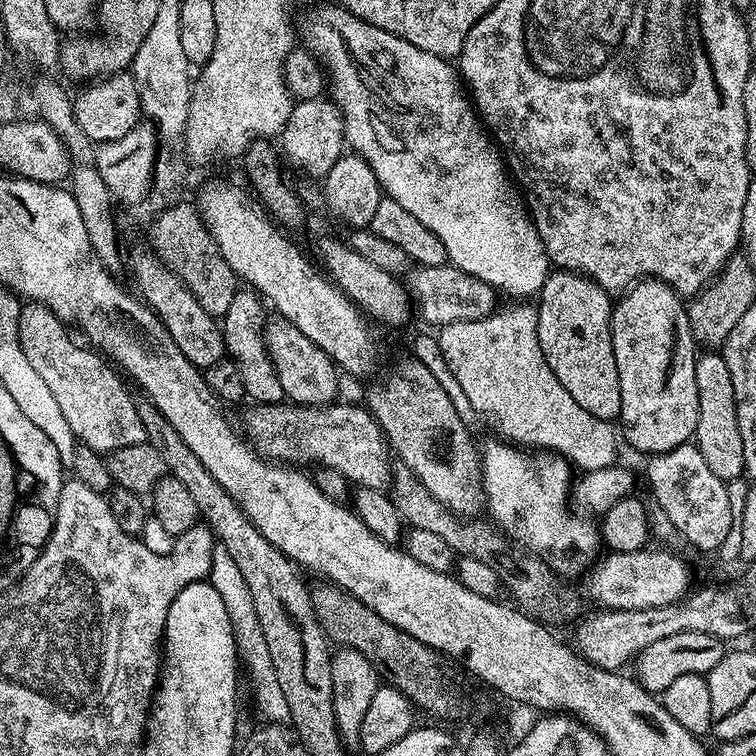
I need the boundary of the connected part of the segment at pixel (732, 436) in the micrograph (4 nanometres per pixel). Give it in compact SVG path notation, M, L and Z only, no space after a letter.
M704 350L696 357L694 383L698 385L698 426L694 443L710 466L710 471L718 474L725 482L733 482L745 475L742 434L738 431L738 406L734 398L734 381L730 378L723 355L716 350Z

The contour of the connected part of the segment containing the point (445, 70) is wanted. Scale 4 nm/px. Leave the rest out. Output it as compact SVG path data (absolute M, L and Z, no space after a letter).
M339 3L324 4L317 12L312 12L308 20L299 21L298 36L303 47L307 48L317 60L320 61L325 73L327 83L330 85L331 99L340 107L340 113L344 116L344 134L347 143L353 153L363 156L364 161L372 167L378 178L383 195L387 199L398 202L402 210L410 210L422 226L426 226L428 232L433 232L437 238L439 247L444 247L444 252L452 267L478 278L489 284L491 288L501 293L512 292L516 298L532 298L540 291L540 287L546 282L550 271L550 261L546 250L542 246L542 238L538 234L535 224L532 223L531 215L525 205L524 197L517 185L514 183L505 163L503 155L494 143L491 135L486 131L483 123L478 119L478 113L458 75L457 69L452 68L443 56L435 56L426 50L418 50L410 42L398 38L392 32L382 30L378 26L368 24L359 20L352 12L347 12L340 7Z

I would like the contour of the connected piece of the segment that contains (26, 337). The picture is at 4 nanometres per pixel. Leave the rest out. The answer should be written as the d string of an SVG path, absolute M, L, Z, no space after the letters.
M28 302L21 307L20 341L22 350L26 354L26 358L30 358L30 366L34 366L34 370L38 370L42 382L46 382L46 387L54 394L54 399L58 401L58 407L62 410L62 415L65 416L66 423L69 424L77 441L90 446L101 454L111 454L122 446L145 443L148 435L142 426L142 418L138 418L136 400L128 393L129 385L122 379L121 373L99 351L89 350L87 347L79 348L68 337L67 331L69 332L69 329L64 321L54 315L44 304Z

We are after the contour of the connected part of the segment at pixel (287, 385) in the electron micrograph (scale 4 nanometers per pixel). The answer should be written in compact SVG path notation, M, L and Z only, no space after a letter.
M283 318L275 319L272 321L269 319L263 325L262 331L268 353L278 374L278 382L282 382L285 397L293 404L305 406L323 406L333 403L337 399L337 365L332 363L332 359L321 348L314 346L314 342L310 342L310 338L306 338L306 334L298 330L298 326Z

